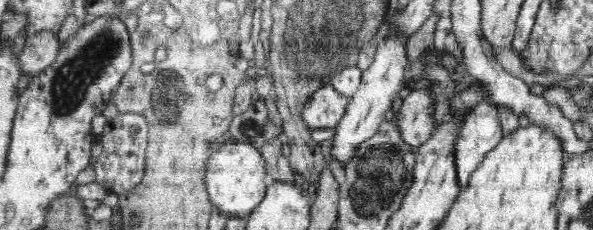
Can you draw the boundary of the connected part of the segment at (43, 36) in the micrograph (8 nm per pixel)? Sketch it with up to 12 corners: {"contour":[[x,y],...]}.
{"contour":[[29,35],[18,55],[21,74],[31,77],[55,61],[57,35]]}

